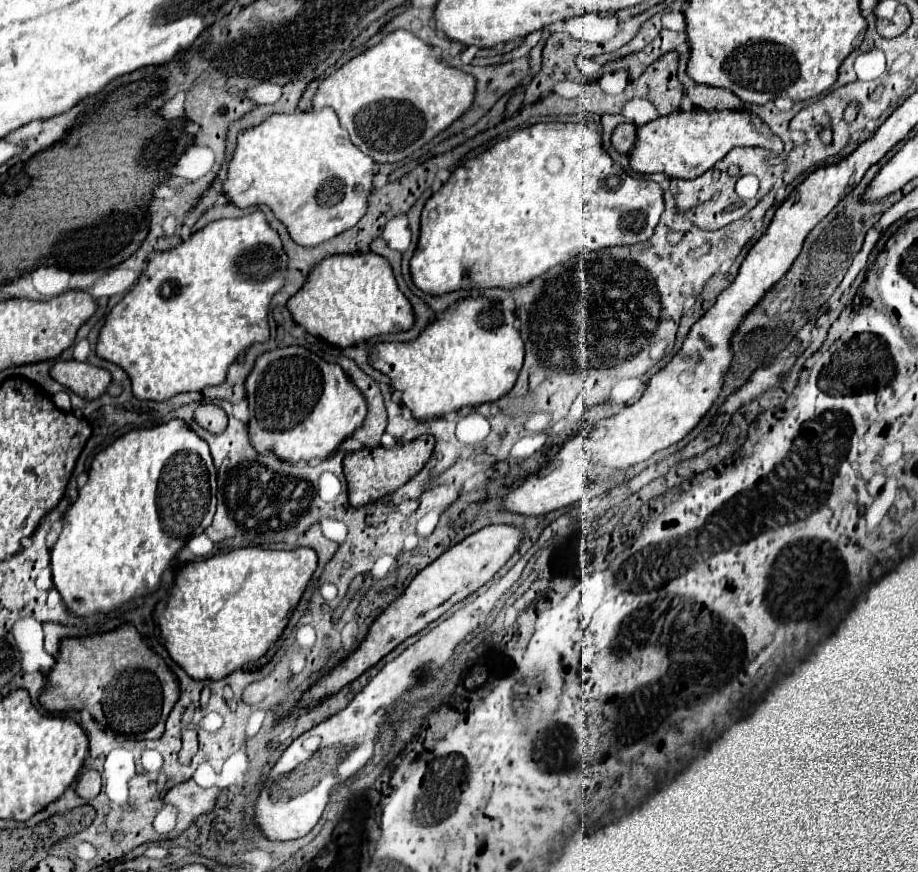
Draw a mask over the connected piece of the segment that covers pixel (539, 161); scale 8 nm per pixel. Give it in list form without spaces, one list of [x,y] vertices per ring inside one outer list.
[[[559,121],[535,123],[527,129],[515,131],[513,135],[497,141],[493,147],[489,147],[481,155],[459,165],[451,173],[449,181],[427,199],[423,213],[421,213],[419,243],[417,243],[417,249],[411,257],[411,279],[421,291],[431,293],[431,295],[443,295],[443,293],[451,293],[457,289],[489,289],[489,287],[513,289],[519,285],[527,285],[527,281],[533,281],[535,277],[543,275],[547,269],[551,269],[551,267],[555,267],[555,265],[559,265],[579,253],[589,253],[589,251],[597,251],[597,249],[605,249],[605,247],[647,241],[653,235],[653,229],[659,223],[663,209],[665,209],[663,191],[655,181],[633,179],[619,165],[615,165],[613,159],[603,151],[601,127],[595,121],[587,121],[587,123],[559,123]]]

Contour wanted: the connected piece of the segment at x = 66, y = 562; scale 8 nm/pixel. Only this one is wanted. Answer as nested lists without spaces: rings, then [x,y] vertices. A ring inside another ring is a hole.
[[[171,419],[163,425],[151,427],[151,429],[133,429],[129,433],[125,433],[123,437],[119,437],[117,441],[113,441],[109,447],[105,447],[103,451],[99,451],[89,467],[89,481],[79,489],[79,497],[77,501],[69,507],[69,511],[63,515],[61,523],[61,533],[55,541],[55,545],[51,547],[51,569],[53,569],[53,583],[59,589],[65,605],[69,607],[69,611],[73,611],[75,615],[91,615],[97,611],[111,611],[113,607],[133,599],[133,597],[145,597],[149,593],[153,593],[159,587],[161,575],[167,569],[169,561],[181,551],[181,547],[193,537],[203,533],[215,515],[215,489],[217,489],[217,471],[209,453],[209,445],[195,433],[189,429],[189,425],[183,419]]]

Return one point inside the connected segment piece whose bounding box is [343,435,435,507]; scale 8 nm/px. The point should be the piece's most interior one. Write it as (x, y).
(370, 473)

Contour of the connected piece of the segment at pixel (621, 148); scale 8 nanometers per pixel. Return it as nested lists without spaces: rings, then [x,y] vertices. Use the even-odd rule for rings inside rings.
[[[621,123],[613,129],[613,135],[611,135],[611,145],[619,151],[619,153],[629,153],[633,143],[635,143],[635,133],[637,133],[637,127],[633,123]]]

